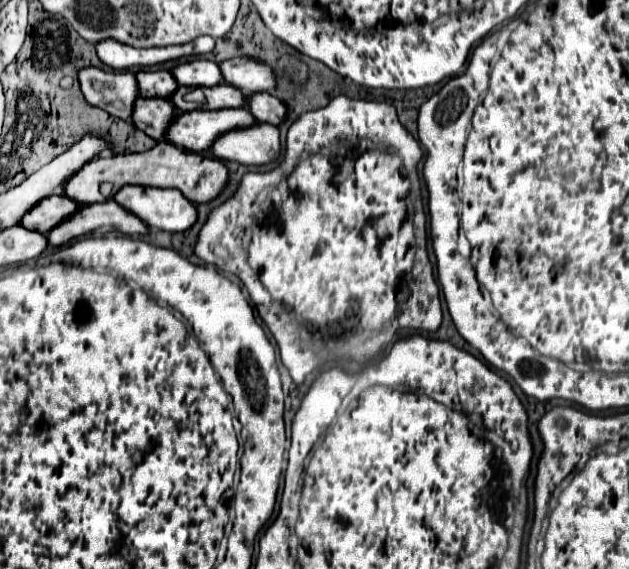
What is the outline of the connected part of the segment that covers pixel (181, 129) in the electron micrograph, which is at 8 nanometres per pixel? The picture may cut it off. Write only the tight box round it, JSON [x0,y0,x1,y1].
[168,109,256,151]

